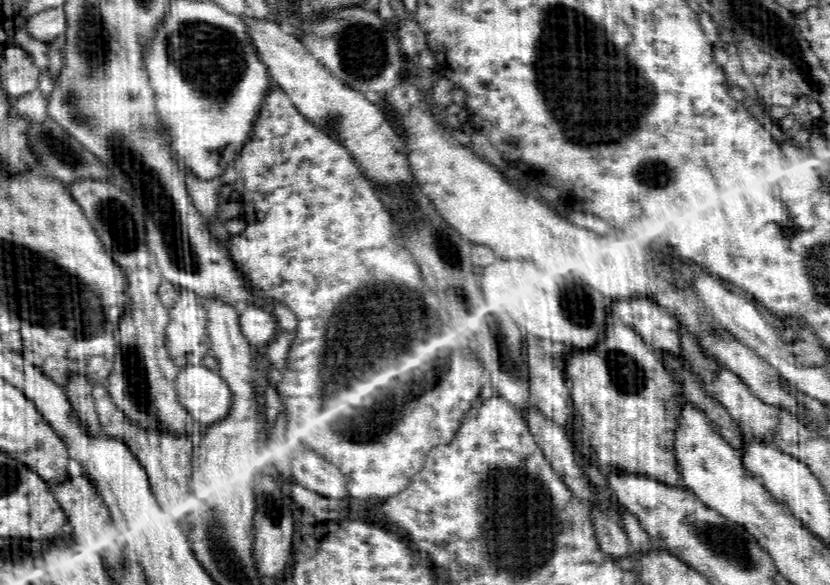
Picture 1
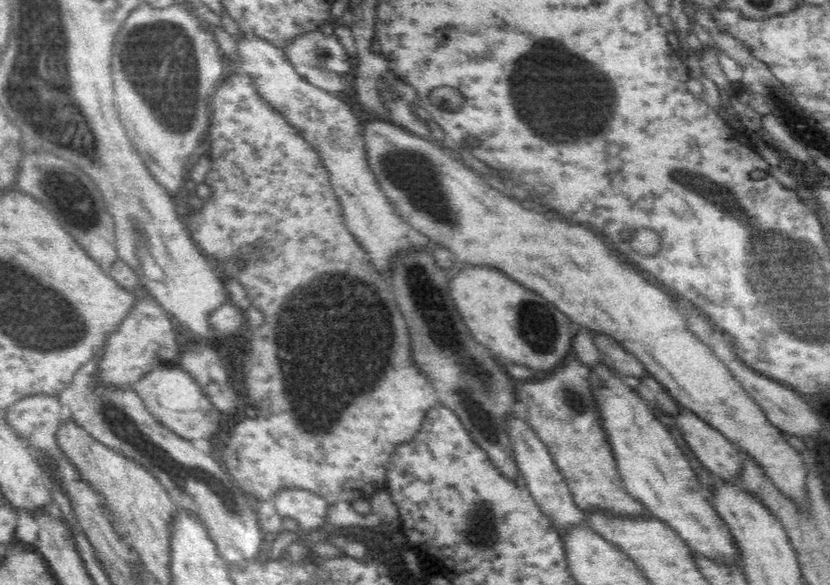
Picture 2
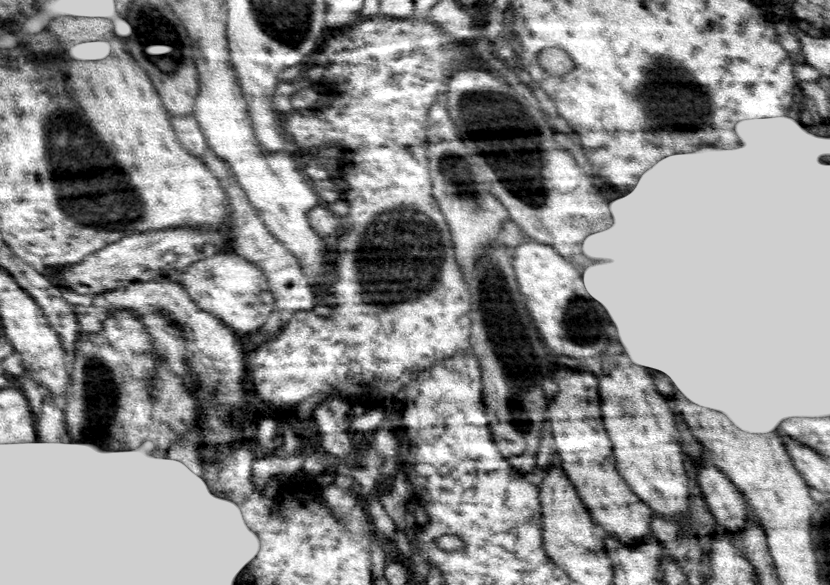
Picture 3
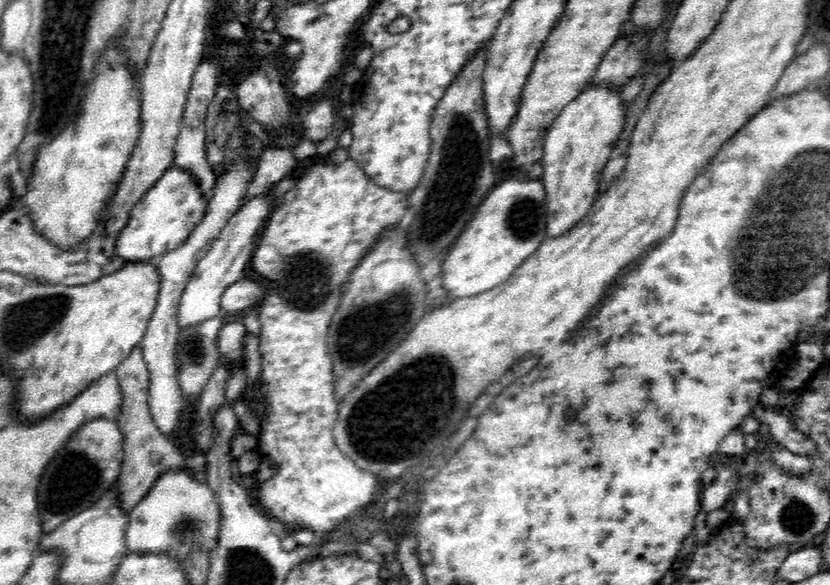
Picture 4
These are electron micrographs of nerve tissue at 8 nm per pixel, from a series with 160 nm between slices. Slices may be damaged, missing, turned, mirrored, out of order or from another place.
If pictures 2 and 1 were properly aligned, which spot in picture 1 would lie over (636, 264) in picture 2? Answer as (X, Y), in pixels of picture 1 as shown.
(682, 263)

